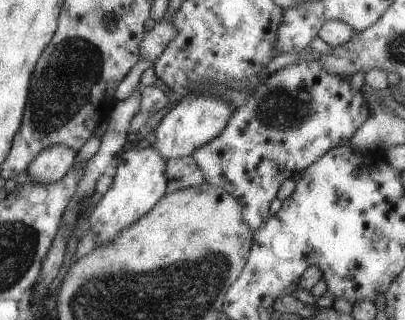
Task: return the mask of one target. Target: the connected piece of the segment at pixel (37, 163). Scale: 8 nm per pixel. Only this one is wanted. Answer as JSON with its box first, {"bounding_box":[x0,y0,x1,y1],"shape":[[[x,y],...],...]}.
{"bounding_box":[26,144,75,182],"shape":[[[63,144],[44,147],[28,163],[26,171],[33,182],[54,182],[71,167],[75,157],[74,149]]]}

